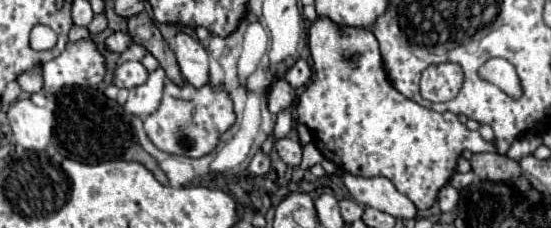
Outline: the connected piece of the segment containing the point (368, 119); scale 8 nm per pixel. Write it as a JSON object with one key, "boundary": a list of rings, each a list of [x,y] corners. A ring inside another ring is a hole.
{"boundary":[[[317,18],[309,28],[309,50],[315,68],[315,80],[299,96],[297,114],[313,132],[313,142],[321,154],[335,166],[355,176],[385,176],[395,188],[405,194],[419,210],[427,210],[437,202],[437,192],[447,184],[457,168],[457,158],[463,150],[493,152],[493,144],[485,142],[479,132],[467,130],[465,124],[453,112],[435,112],[407,100],[399,94],[383,68],[377,38],[371,30],[359,30],[349,26],[337,26],[329,18]]]}

